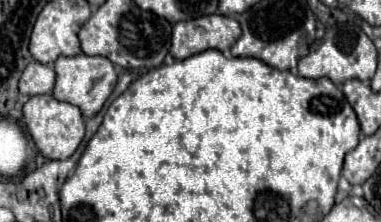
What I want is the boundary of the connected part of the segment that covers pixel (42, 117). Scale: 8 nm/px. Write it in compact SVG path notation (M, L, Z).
M35 95L23 105L23 121L27 125L27 131L31 139L35 141L39 153L47 159L67 159L75 153L79 147L83 135L85 135L85 121L81 111L71 105L57 101L53 95Z

